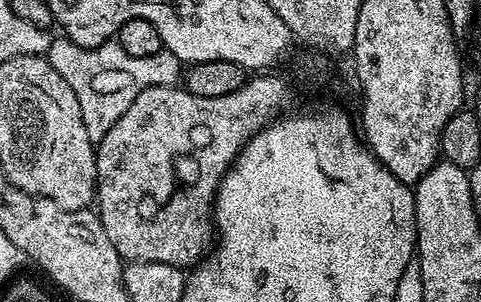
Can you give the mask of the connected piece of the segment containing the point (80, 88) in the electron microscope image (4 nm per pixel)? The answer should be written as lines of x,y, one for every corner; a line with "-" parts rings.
56,36
50,41
46,57
52,68
76,94
81,120
94,144
102,140
104,134
144,89
154,85
173,87
182,76
182,62
171,51
162,49
154,55
136,58
135,55
128,54
116,40
106,41
100,47
86,48
77,46
65,36

